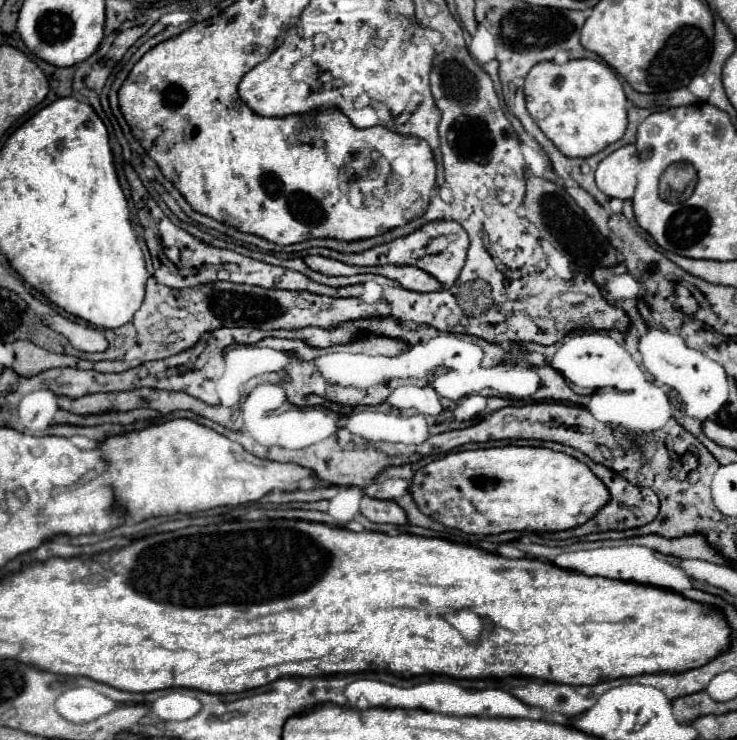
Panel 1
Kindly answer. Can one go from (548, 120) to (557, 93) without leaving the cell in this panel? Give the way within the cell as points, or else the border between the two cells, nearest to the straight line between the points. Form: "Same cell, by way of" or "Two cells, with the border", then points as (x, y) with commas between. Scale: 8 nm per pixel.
Same cell, by way of (551, 120)

